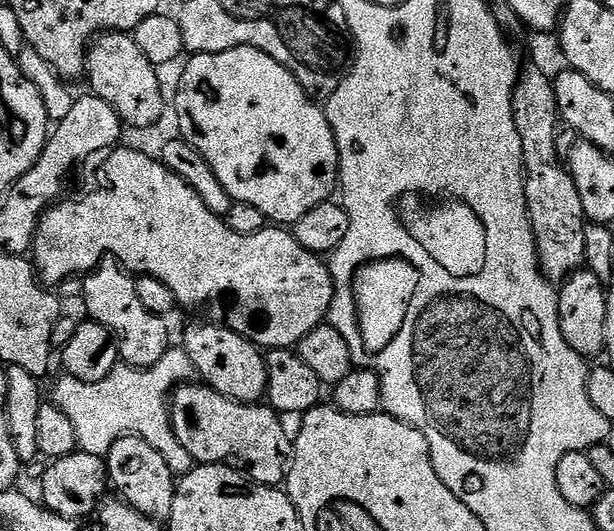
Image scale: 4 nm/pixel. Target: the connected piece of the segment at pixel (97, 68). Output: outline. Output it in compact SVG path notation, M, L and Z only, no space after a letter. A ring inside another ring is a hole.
M110 31L91 44L86 68L91 94L105 99L127 126L129 123L132 127L152 127L163 117L164 91L156 75L159 75L157 68L152 66L146 53L142 53L131 34Z

